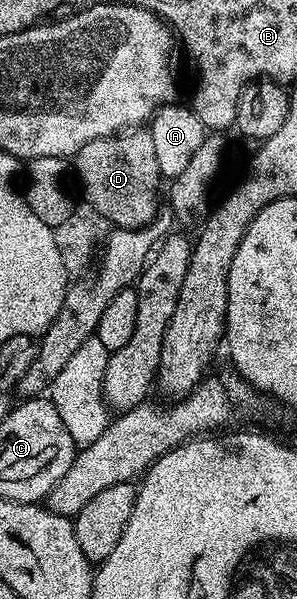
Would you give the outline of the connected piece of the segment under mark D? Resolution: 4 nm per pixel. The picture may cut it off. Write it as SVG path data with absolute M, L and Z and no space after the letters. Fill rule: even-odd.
M139 127L133 131L127 131L125 133L119 133L112 137L98 137L92 143L88 143L84 147L80 147L80 151L75 153L72 158L72 165L78 168L78 177L82 180L82 193L84 195L85 203L91 204L101 215L104 215L111 226L119 229L143 229L145 225L150 224L159 216L158 213L158 184L164 181L161 173L159 173L156 167L156 151L152 144L152 135L145 128Z

